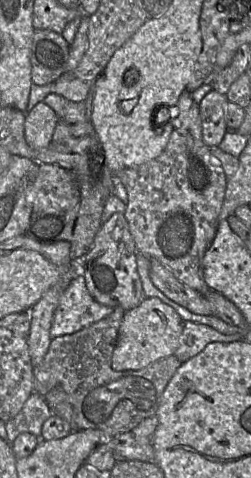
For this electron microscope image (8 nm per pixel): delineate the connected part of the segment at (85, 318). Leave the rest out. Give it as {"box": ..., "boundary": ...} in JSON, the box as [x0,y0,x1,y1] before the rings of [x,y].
{"box":[50,275,113,335],"boundary":[[[83,275],[76,276],[63,292],[55,311],[50,335],[73,334],[107,317],[113,308],[98,303],[89,293]]]}

